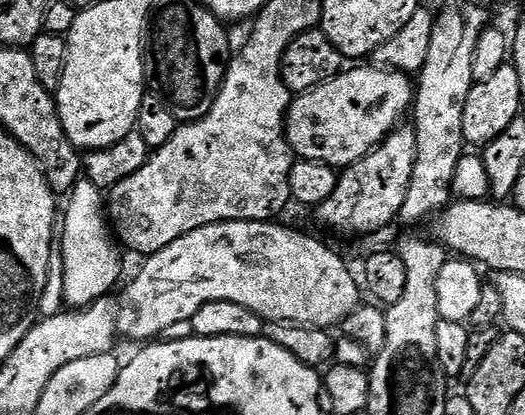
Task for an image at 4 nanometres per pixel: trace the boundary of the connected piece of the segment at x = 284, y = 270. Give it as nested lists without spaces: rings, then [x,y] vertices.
[[[219,222],[218,224],[210,224],[209,226],[203,226],[202,228],[198,228],[194,232],[186,232],[186,236],[182,236],[178,240],[174,240],[174,244],[166,244],[166,248],[162,248],[162,252],[158,252],[157,254],[149,254],[147,257],[143,259],[144,267],[141,268],[140,271],[136,274],[136,279],[133,280],[132,283],[128,286],[128,291],[125,292],[123,301],[126,303],[128,301],[128,306],[132,309],[132,315],[125,317],[122,322],[123,329],[126,331],[128,329],[128,334],[132,338],[148,338],[144,340],[156,340],[159,339],[165,332],[166,329],[173,327],[179,321],[191,321],[194,316],[194,312],[198,312],[198,308],[202,308],[202,304],[206,304],[207,302],[213,302],[214,300],[230,300],[230,304],[243,304],[245,308],[250,308],[250,312],[258,312],[258,316],[264,319],[265,322],[293,322],[295,326],[323,326],[325,328],[336,328],[339,327],[340,323],[343,322],[344,318],[350,314],[350,312],[354,312],[356,307],[361,305],[362,302],[362,286],[358,281],[357,275],[356,278],[354,275],[348,271],[348,266],[343,262],[342,259],[339,258],[338,255],[335,254],[334,251],[331,250],[330,247],[327,246],[324,242],[319,242],[316,238],[311,238],[308,234],[299,234],[296,230],[287,230],[284,226],[276,226],[280,224],[273,224],[272,222]]]

